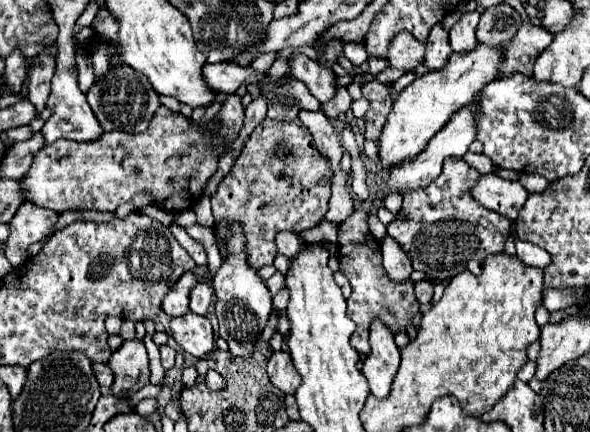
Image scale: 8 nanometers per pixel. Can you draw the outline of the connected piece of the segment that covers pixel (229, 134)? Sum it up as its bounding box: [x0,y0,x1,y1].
[22,94,244,212]

